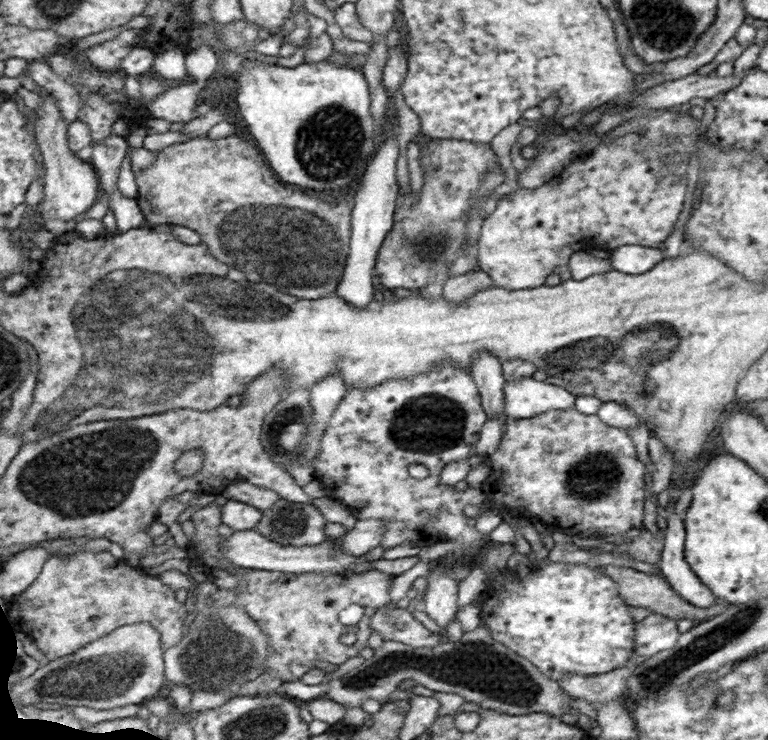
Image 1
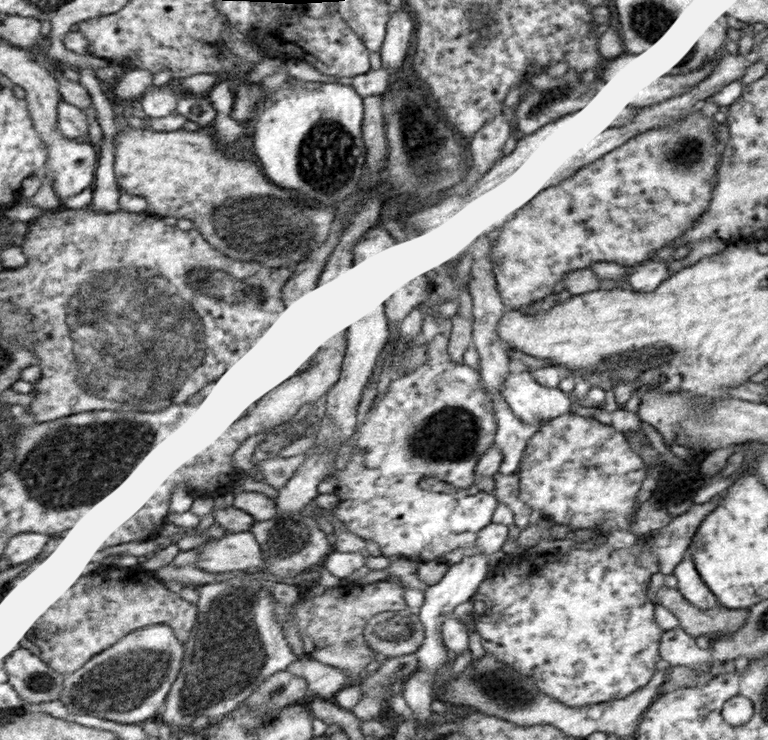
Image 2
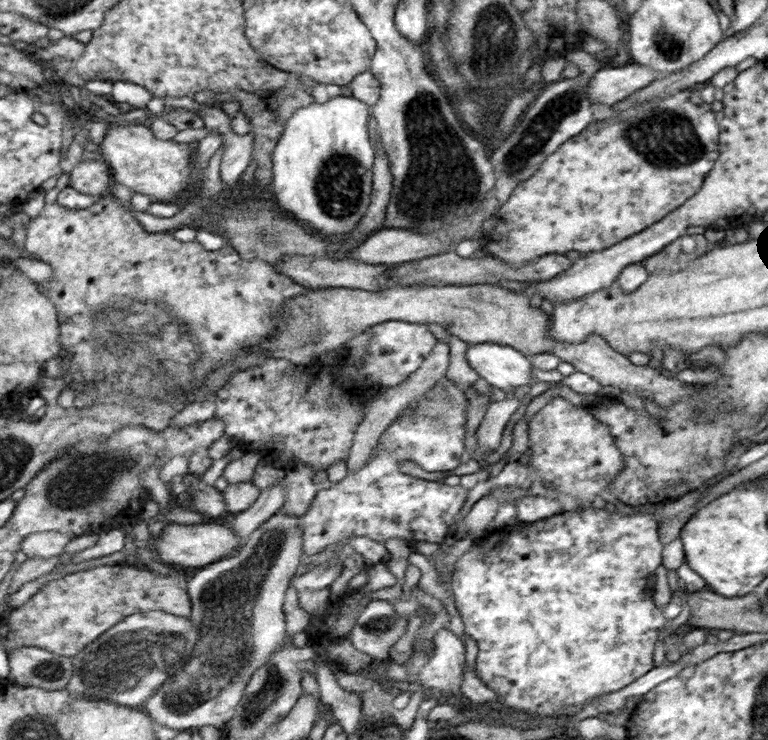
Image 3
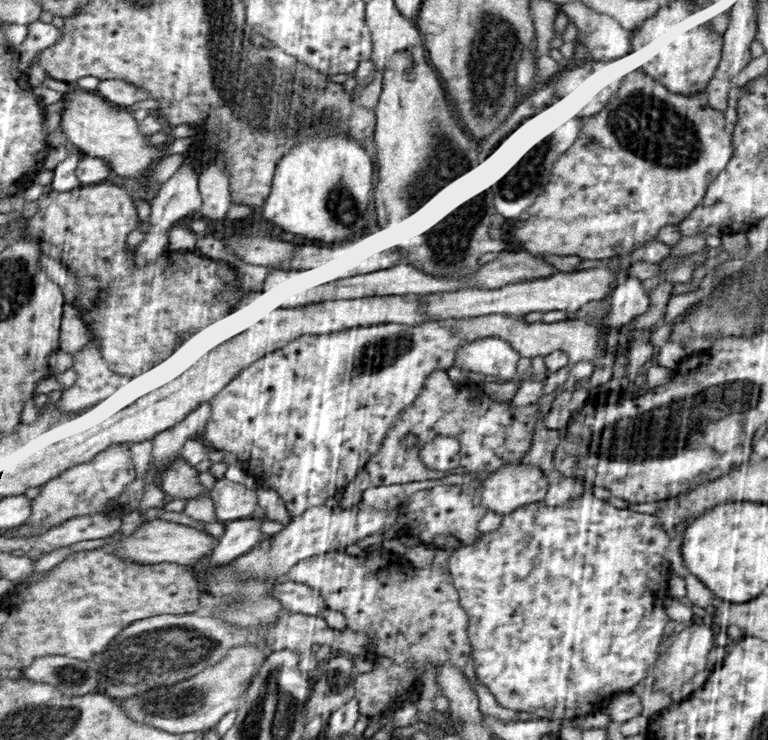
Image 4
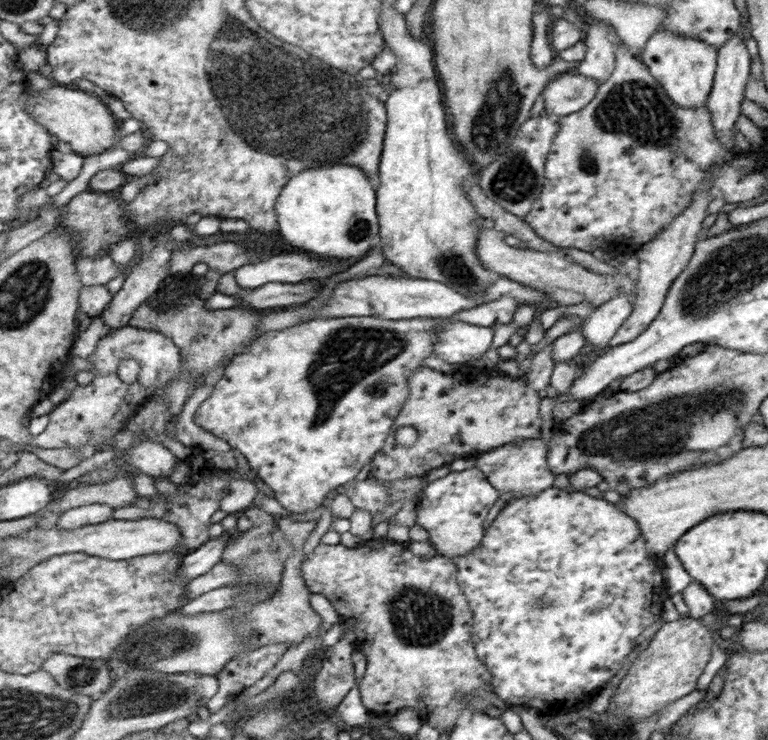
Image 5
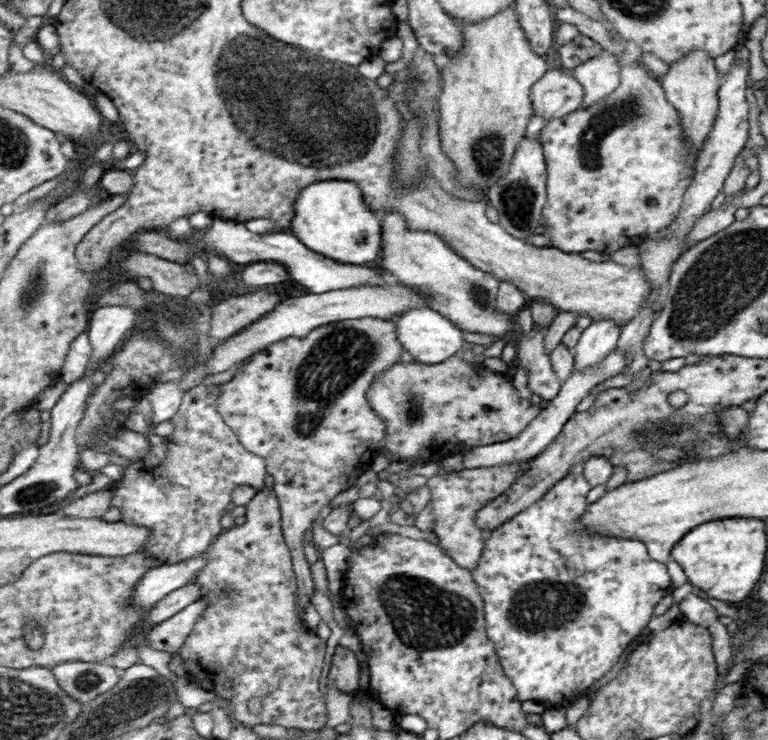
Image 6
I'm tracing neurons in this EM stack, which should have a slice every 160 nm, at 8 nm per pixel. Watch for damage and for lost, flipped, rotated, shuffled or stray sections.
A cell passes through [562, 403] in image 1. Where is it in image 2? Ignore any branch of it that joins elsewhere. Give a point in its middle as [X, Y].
[531, 403]

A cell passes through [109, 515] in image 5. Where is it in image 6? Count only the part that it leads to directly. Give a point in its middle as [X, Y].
[97, 505]

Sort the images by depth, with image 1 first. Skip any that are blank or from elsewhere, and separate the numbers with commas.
1, 2, 3, 4, 5, 6

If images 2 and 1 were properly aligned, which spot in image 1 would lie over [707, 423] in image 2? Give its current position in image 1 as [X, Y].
[698, 413]

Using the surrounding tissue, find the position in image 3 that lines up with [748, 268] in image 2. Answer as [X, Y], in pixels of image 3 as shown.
[735, 253]

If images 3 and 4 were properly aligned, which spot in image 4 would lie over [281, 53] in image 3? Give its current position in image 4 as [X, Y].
[277, 47]

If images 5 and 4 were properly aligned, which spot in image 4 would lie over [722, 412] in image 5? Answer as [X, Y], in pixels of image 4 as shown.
[724, 415]

